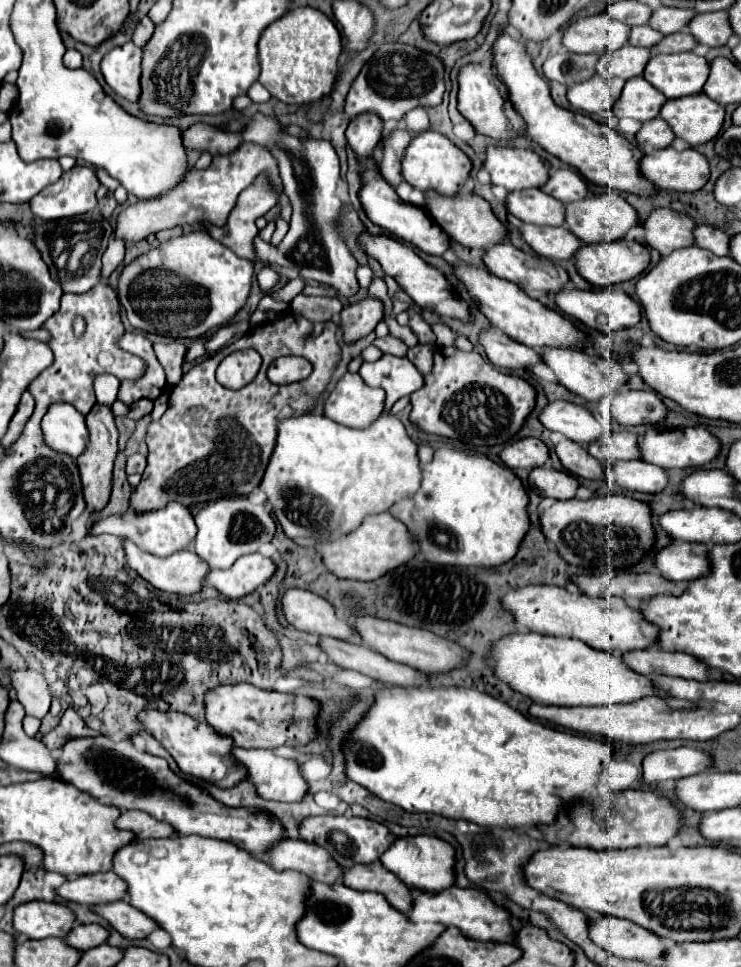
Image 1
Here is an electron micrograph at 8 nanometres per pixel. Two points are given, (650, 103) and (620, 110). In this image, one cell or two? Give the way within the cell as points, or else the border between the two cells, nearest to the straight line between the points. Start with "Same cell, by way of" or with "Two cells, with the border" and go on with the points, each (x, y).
Same cell, by way of (635, 104)

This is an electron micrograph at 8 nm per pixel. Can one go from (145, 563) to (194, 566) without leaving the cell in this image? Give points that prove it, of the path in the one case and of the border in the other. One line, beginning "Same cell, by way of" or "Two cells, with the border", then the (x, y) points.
Same cell, by way of (169, 570)

